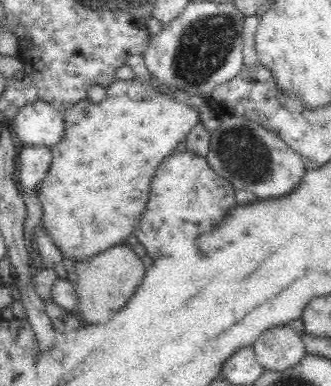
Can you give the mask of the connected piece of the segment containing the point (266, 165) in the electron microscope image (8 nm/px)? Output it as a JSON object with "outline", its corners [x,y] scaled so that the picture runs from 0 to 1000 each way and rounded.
{"outline":[[[671,288],[659,298],[671,319],[634,345],[634,386],[622,402],[656,453],[695,469],[713,492],[767,500],[779,518],[846,516],[900,487],[931,443],[900,396],[785,321]]]}

